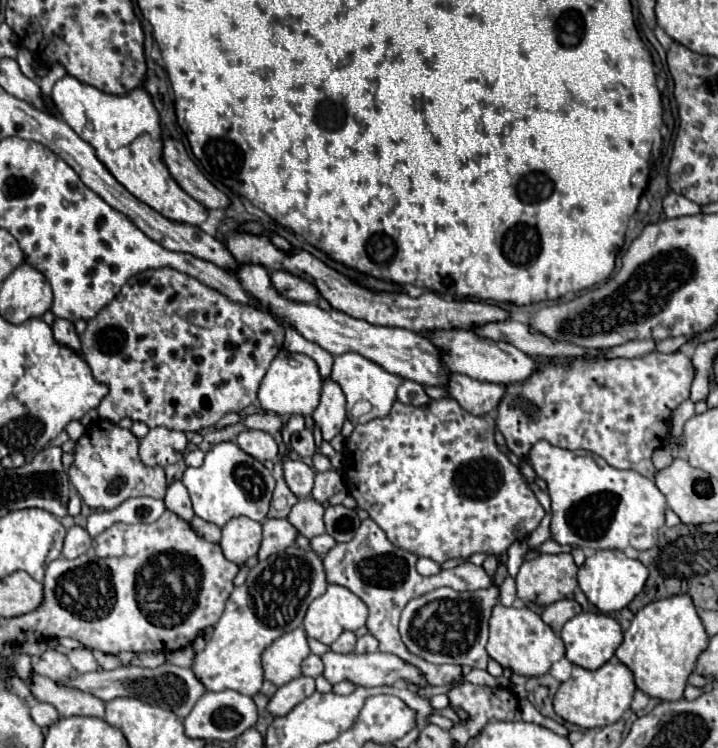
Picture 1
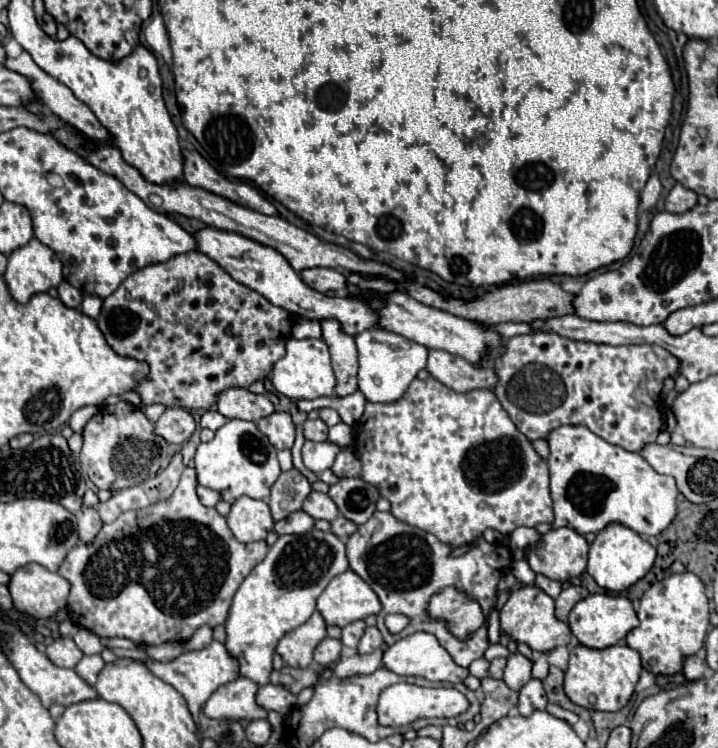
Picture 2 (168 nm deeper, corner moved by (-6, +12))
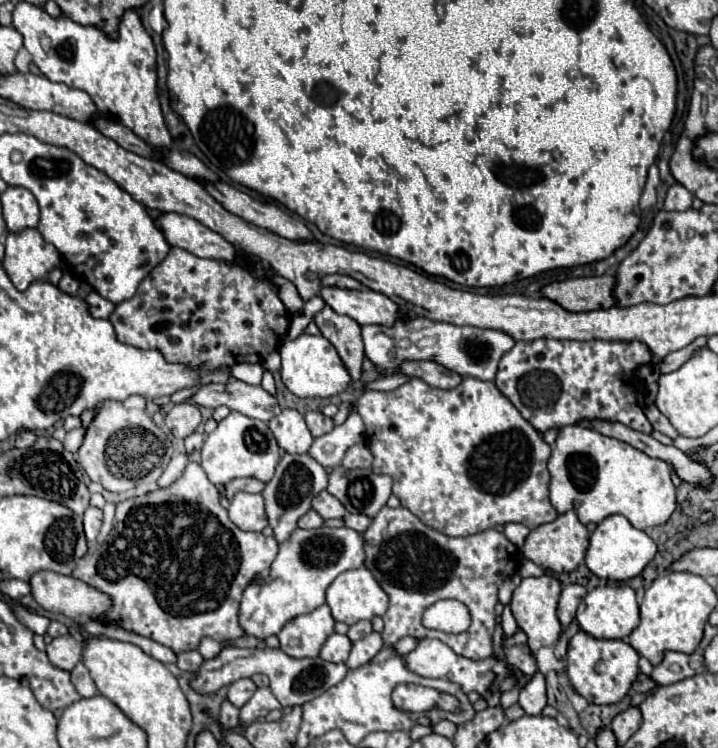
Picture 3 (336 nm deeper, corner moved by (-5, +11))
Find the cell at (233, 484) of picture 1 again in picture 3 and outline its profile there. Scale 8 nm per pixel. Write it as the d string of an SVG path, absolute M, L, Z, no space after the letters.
M232 411L226 419L218 423L218 427L206 437L202 447L202 469L206 471L208 479L220 487L236 477L254 477L262 483L268 483L274 477L274 471L280 461L278 443L264 421L250 419L242 413Z

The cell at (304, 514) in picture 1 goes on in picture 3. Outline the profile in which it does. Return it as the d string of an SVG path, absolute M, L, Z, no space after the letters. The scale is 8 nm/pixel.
M322 491L322 493L318 493L318 497L314 497L312 509L322 519L342 519L346 515L344 505L336 497L332 497L328 491Z

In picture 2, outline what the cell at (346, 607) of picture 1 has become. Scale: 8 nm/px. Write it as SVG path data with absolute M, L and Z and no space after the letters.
M347 570L329 582L317 600L317 610L323 614L327 626L343 628L349 622L379 614L381 602L361 576Z

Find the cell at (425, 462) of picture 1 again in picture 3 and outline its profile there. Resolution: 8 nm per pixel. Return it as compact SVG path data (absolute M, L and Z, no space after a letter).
M466 377L458 387L454 389L438 389L438 387L430 387L428 383L424 383L422 379L410 379L408 383L400 385L396 391L364 391L364 395L356 401L358 403L358 413L366 425L366 441L370 445L372 451L372 471L374 473L382 473L382 475L390 475L394 481L394 489L392 493L400 499L400 505L410 509L424 525L432 527L438 533L446 533L448 537L466 537L466 535L474 535L486 529L492 529L494 525L506 525L506 523L524 523L528 529L536 529L538 525L550 523L554 521L554 517L558 517L558 513L554 511L554 507L550 505L548 499L548 469L546 469L546 461L550 457L550 447L544 443L542 435L538 431L532 429L532 425L522 419L522 415L516 411L516 407L496 389L496 385L492 381L478 381L474 377Z

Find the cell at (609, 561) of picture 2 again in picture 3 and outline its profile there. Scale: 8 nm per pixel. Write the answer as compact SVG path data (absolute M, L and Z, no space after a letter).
M610 515L590 535L590 547L586 551L586 565L598 579L626 583L640 575L644 567L654 559L656 543L640 529L632 527L624 515Z

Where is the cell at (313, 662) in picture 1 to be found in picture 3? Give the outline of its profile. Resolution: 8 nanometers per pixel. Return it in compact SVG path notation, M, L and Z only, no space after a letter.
M332 633L324 647L320 649L320 657L324 661L330 661L330 663L344 663L348 659L348 653L350 653L350 639L346 635L338 635L338 633Z

